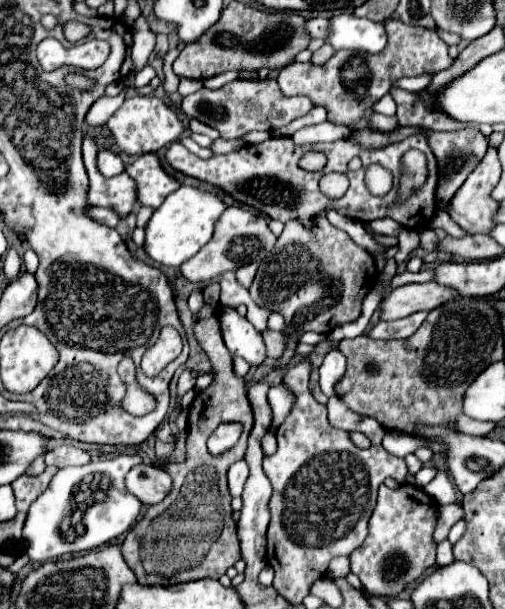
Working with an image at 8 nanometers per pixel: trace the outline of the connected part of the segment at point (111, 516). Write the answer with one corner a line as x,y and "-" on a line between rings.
117,455
103,461
91,461
83,467
61,469
27,513
23,539
31,561
45,563
67,553
89,551
127,533
139,517
141,503
127,491
125,475
139,463
143,463
139,455

